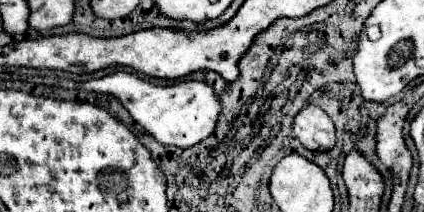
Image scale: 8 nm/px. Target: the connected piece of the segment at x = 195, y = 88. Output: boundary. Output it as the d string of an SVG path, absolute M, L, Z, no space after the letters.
M114 72L98 80L74 84L74 88L82 88L86 92L102 92L112 94L120 100L120 104L130 112L136 124L140 124L150 136L154 136L162 146L176 146L176 148L190 148L200 140L208 138L214 132L216 118L220 112L220 102L214 90L206 82L198 80L184 80L172 86L154 86L134 74L128 72Z

